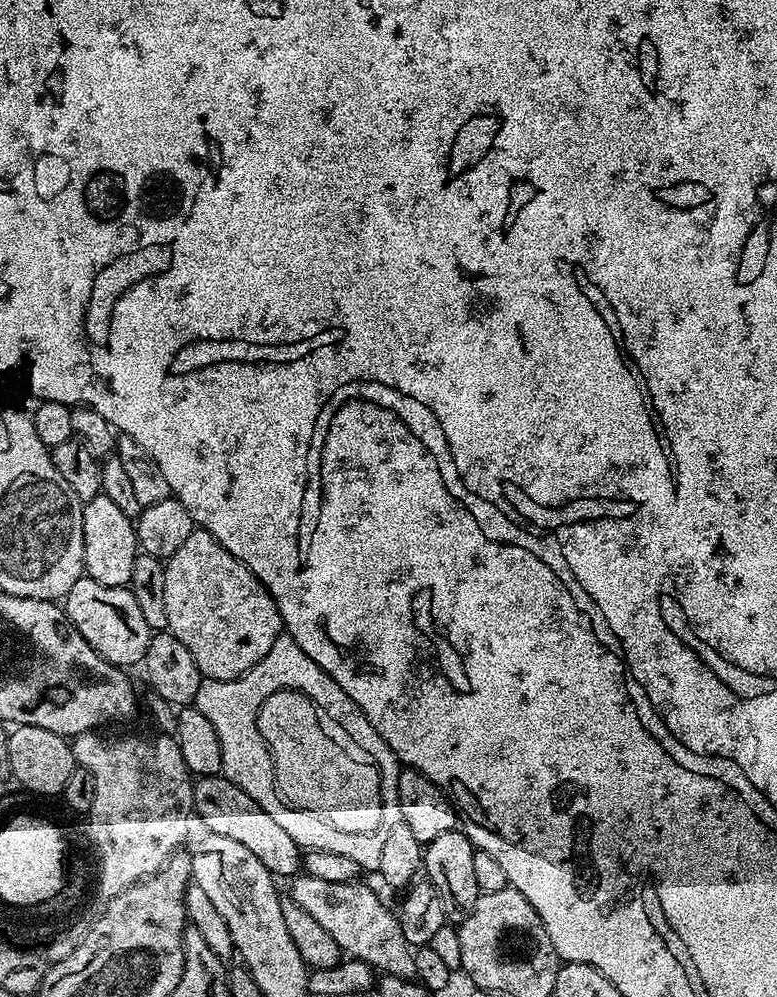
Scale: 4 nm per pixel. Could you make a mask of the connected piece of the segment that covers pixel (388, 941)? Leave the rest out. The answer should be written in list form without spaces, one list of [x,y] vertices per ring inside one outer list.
[[[300,874],[291,881],[290,899],[298,902],[306,914],[314,917],[314,922],[319,922],[334,937],[345,957],[366,962],[377,973],[411,981],[416,974],[414,948],[406,942],[406,934],[402,934],[397,913],[380,901],[370,885],[360,883],[359,879],[326,882],[323,878]]]

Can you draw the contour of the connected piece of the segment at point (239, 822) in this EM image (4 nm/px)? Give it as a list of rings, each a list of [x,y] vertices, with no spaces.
[[[223,774],[216,776],[204,776],[195,781],[192,785],[192,807],[195,815],[200,815],[200,820],[205,824],[207,831],[214,836],[222,838],[234,838],[234,842],[242,842],[266,870],[270,870],[273,877],[288,876],[292,878],[301,871],[302,868],[302,849],[286,834],[285,828],[270,818],[250,794],[242,794],[234,782],[230,782]]]

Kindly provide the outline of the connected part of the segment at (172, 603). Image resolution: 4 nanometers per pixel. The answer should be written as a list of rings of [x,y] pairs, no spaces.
[[[193,527],[190,538],[186,538],[186,542],[182,542],[182,546],[178,546],[178,550],[174,550],[174,554],[167,557],[164,569],[166,570],[167,631],[172,632],[174,638],[178,638],[178,642],[182,642],[182,646],[186,646],[186,650],[190,650],[190,658],[194,658],[194,662],[198,662],[201,677],[210,680],[233,680],[246,674],[246,670],[250,670],[255,664],[262,662],[262,658],[266,658],[266,654],[270,654],[270,646],[274,646],[274,642],[282,634],[284,626],[274,598],[266,590],[266,586],[262,582],[258,582],[258,578],[251,570],[241,560],[234,558],[234,554],[230,554],[230,550],[222,547],[205,528]]]

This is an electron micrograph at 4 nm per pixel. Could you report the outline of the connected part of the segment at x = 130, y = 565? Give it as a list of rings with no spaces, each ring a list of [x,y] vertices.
[[[103,494],[84,504],[82,514],[82,542],[84,543],[84,570],[94,582],[102,582],[102,586],[118,586],[123,588],[130,582],[130,570],[134,570],[134,558],[138,555],[136,543],[136,525],[133,517],[122,514],[115,502],[110,502]]]

